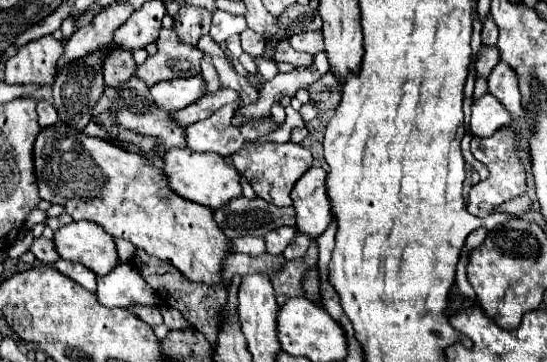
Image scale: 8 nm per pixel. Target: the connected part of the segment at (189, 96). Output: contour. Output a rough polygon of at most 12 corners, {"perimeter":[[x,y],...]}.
{"perimeter":[[198,77],[150,87],[154,103],[172,113],[204,95]]}

